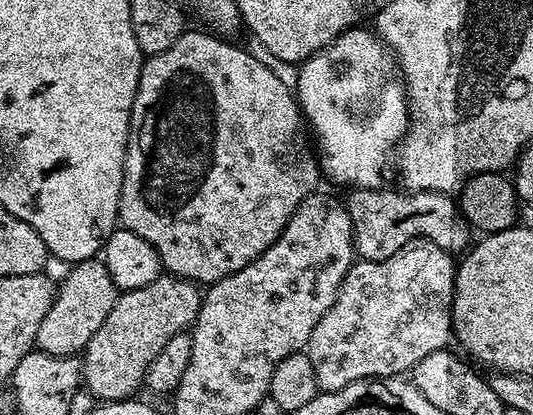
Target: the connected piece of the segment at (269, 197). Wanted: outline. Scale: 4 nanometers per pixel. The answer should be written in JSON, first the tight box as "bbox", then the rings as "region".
{"bbox":[119,30,321,285],"region":[[[184,30],[183,35],[177,37],[177,41],[169,45],[169,49],[165,49],[165,53],[144,58],[137,97],[131,110],[131,128],[119,198],[119,223],[122,230],[137,233],[137,237],[145,237],[145,241],[149,241],[149,245],[157,249],[157,257],[163,262],[163,271],[166,274],[177,279],[190,279],[196,285],[210,285],[221,281],[261,257],[261,253],[265,253],[265,249],[269,249],[269,245],[277,241],[289,217],[293,217],[297,205],[301,205],[301,201],[305,201],[305,197],[318,188],[315,186],[321,180],[319,160],[309,142],[309,131],[296,96],[292,88],[281,81],[278,70],[272,65],[261,65],[257,57],[248,53],[246,46],[238,47],[235,41],[203,31]]]}

